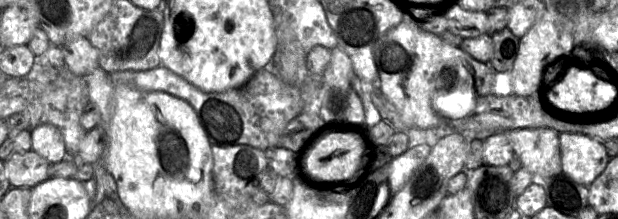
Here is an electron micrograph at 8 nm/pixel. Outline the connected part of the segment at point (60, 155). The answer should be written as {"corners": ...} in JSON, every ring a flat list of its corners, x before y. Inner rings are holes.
{"corners":[[42,124,31,131,32,150,45,158,50,164,67,157,63,135,52,124]]}

